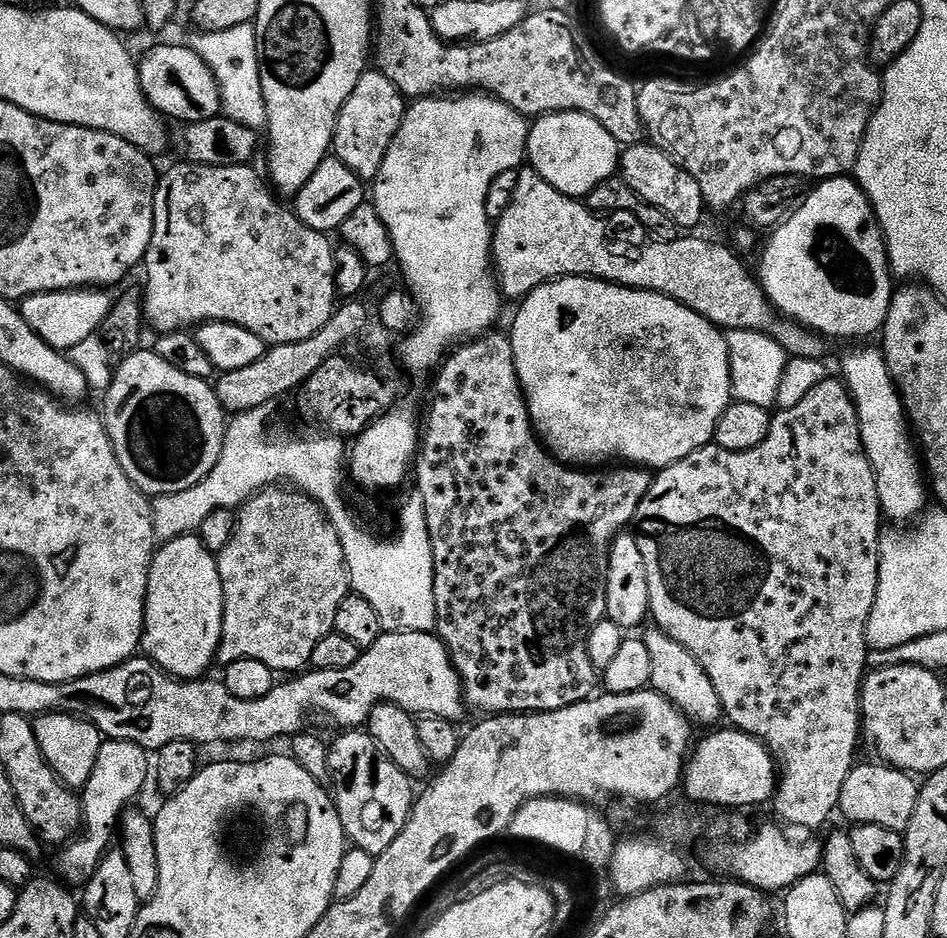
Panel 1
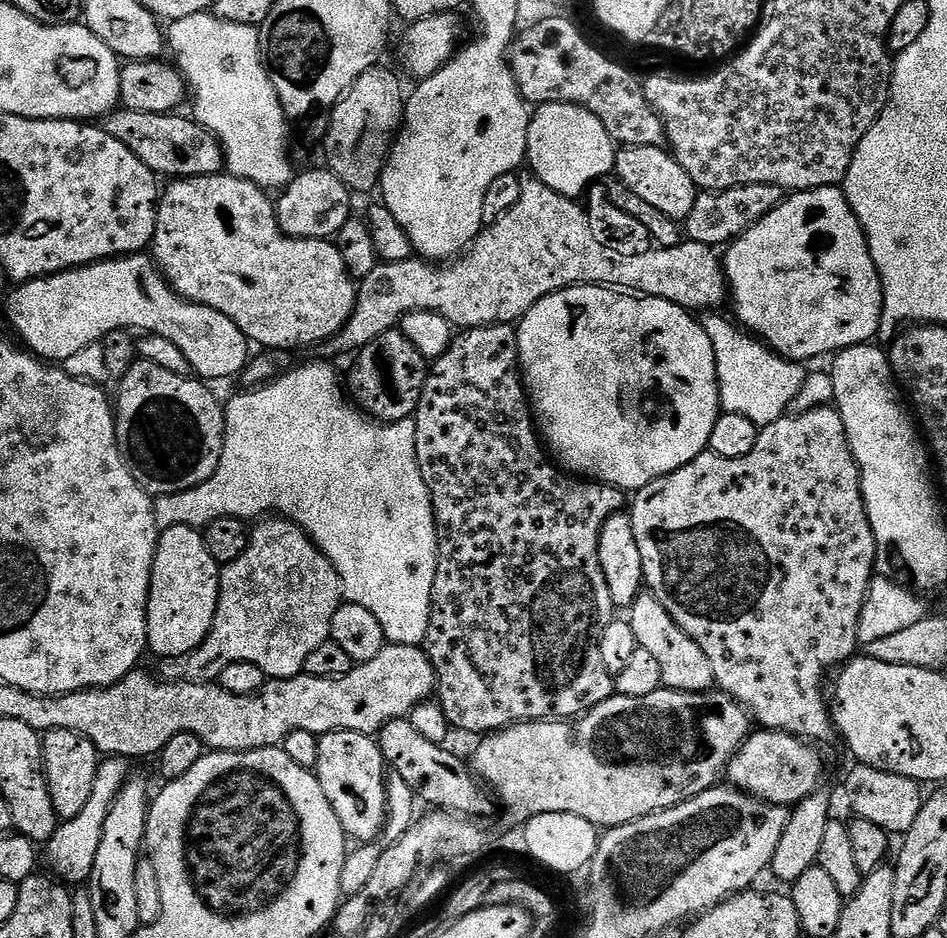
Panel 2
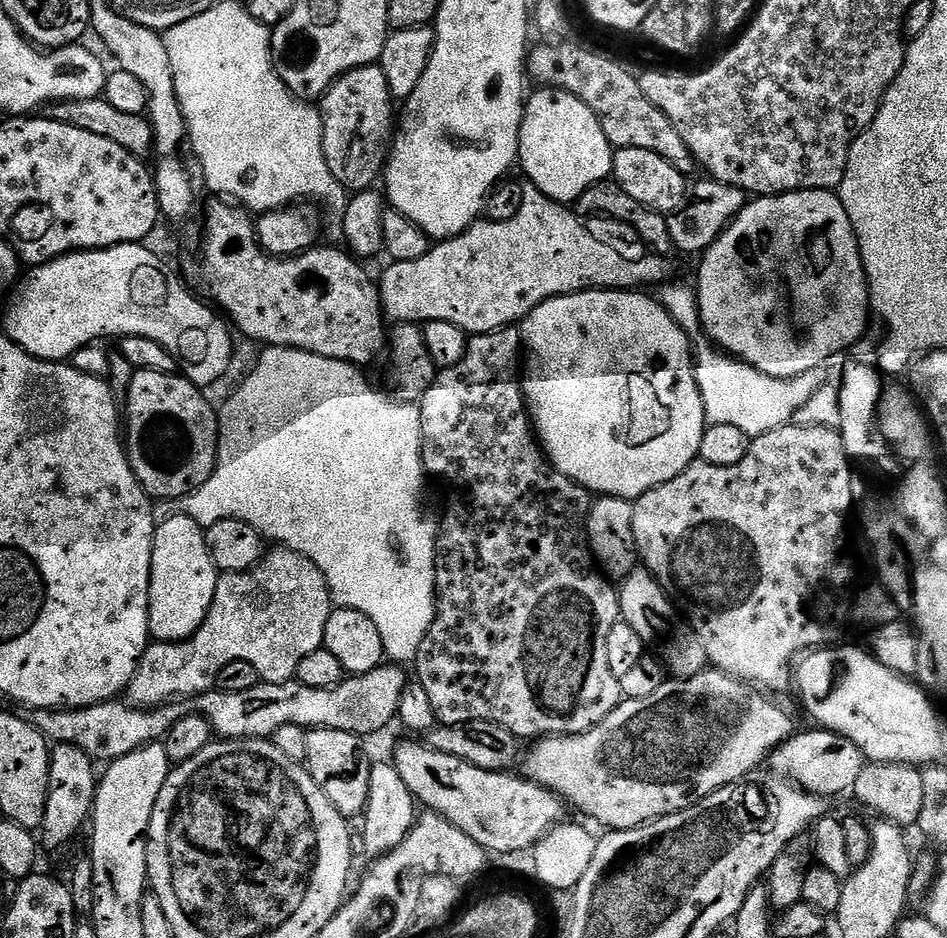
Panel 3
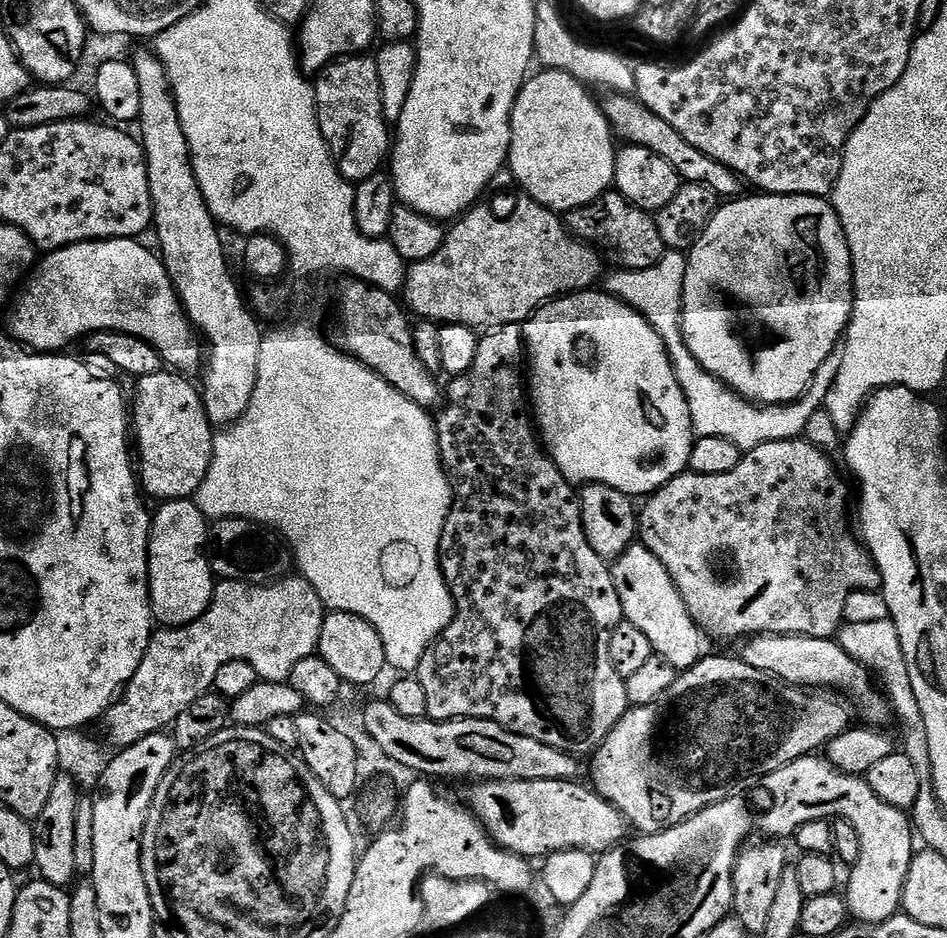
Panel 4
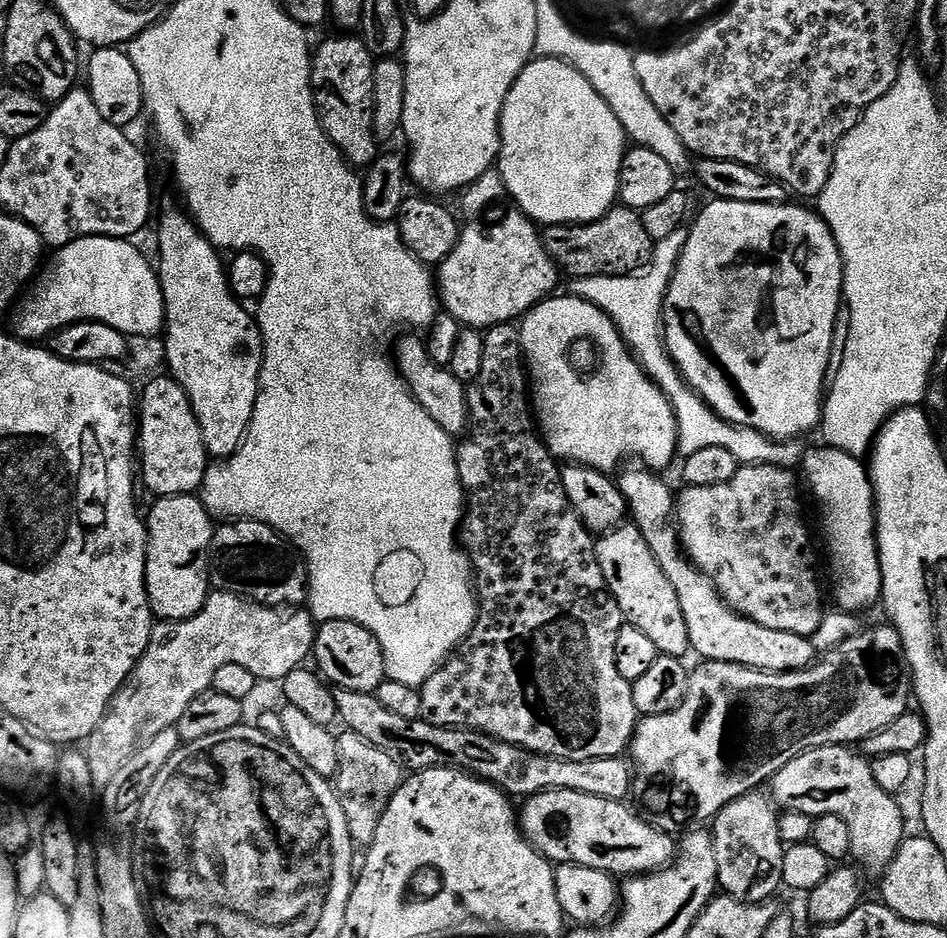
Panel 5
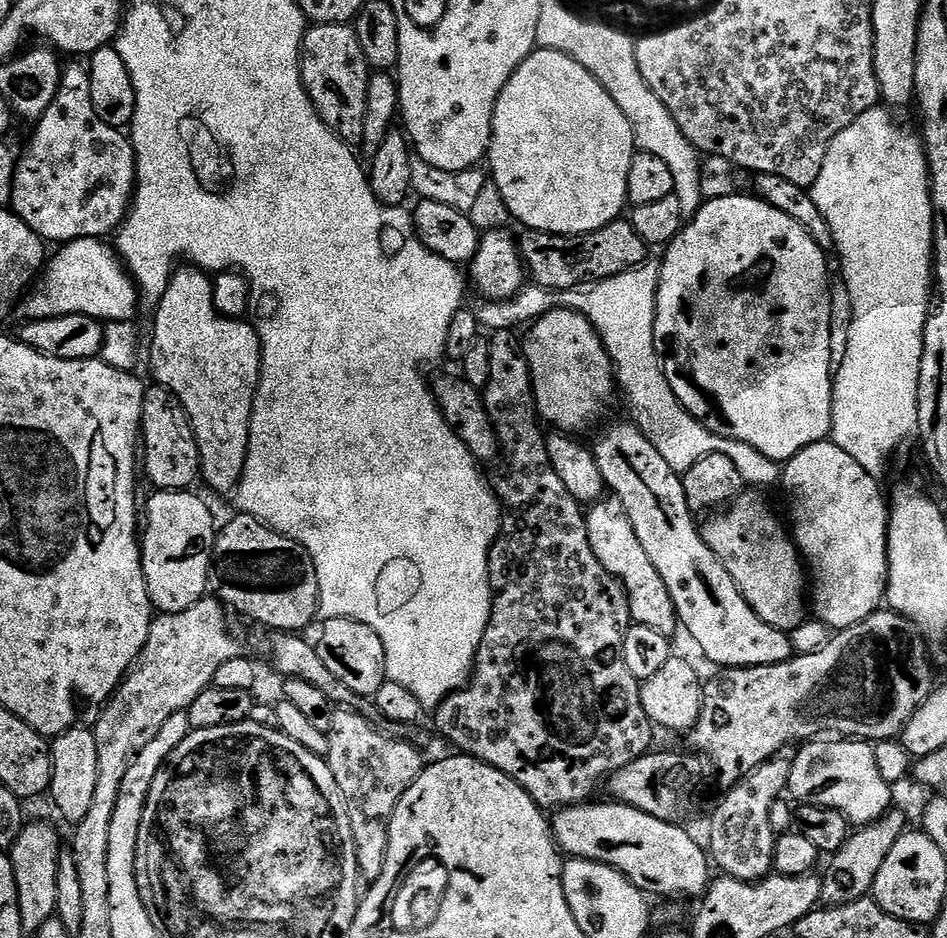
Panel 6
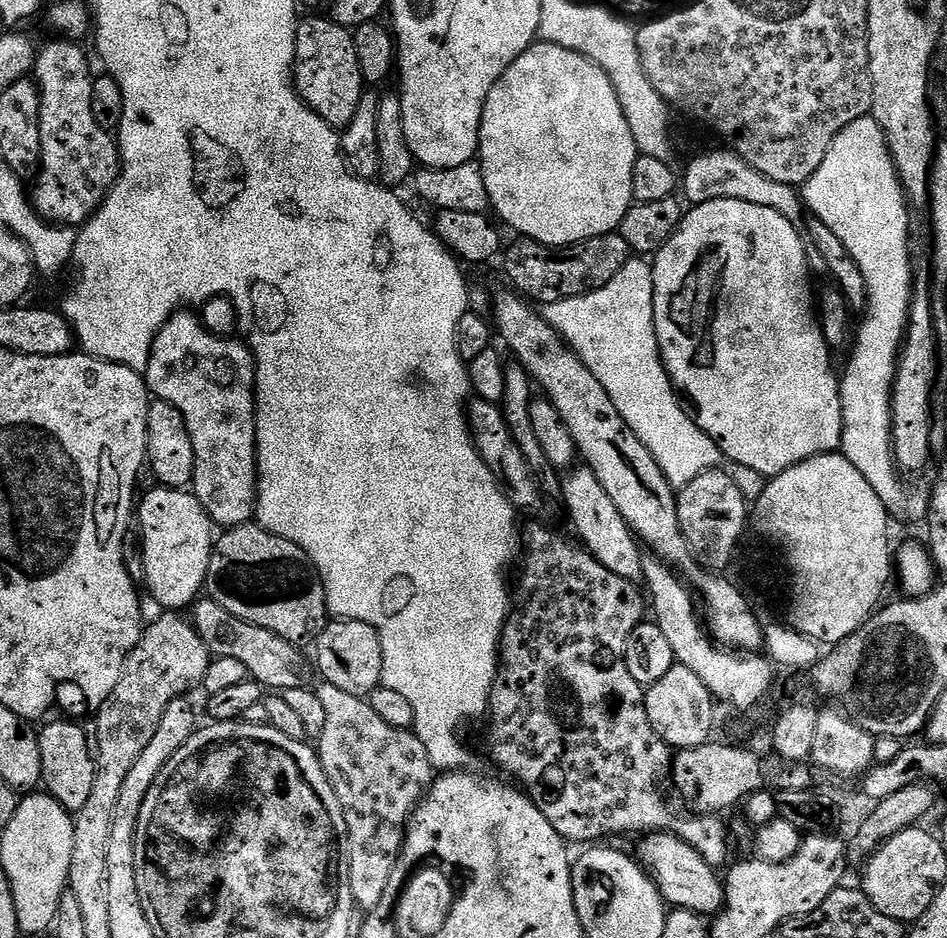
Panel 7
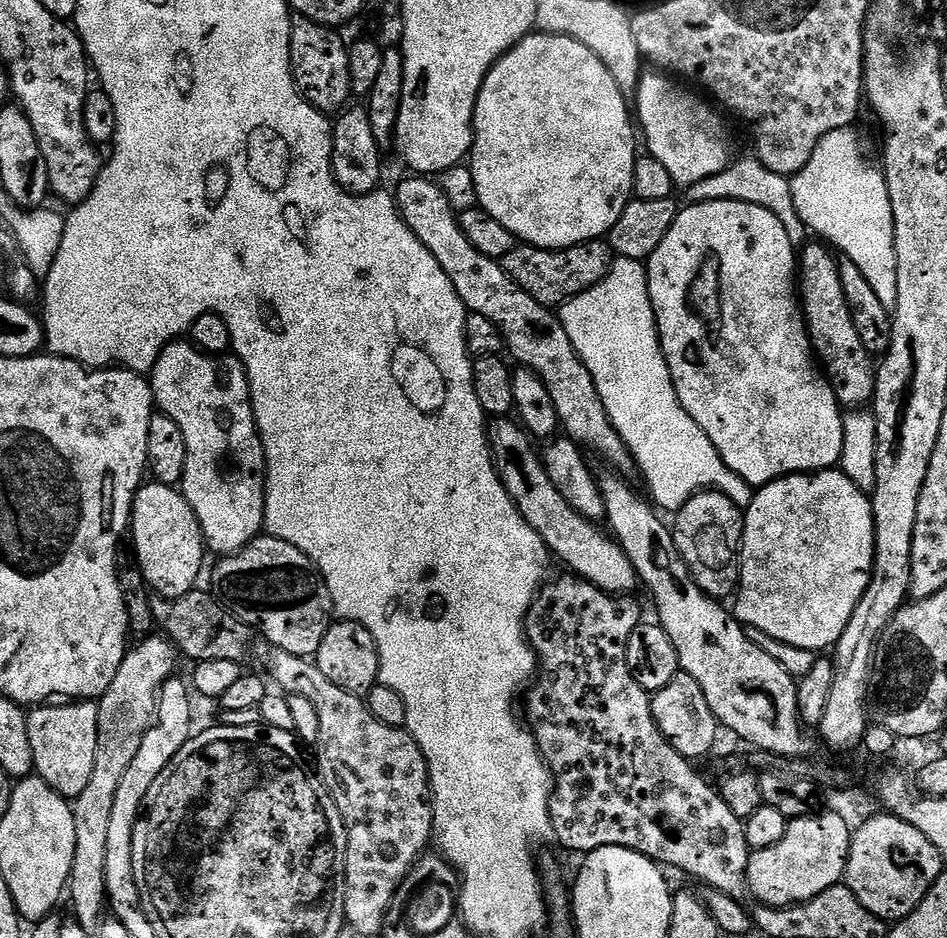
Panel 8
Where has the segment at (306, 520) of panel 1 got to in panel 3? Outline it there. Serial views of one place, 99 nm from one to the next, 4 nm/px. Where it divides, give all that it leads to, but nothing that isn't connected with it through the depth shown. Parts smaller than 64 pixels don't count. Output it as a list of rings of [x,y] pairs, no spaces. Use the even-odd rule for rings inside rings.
[[[276,546],[265,555],[250,570],[245,572],[225,572],[216,581],[216,589],[214,590],[214,602],[210,606],[210,614],[206,614],[206,622],[202,622],[202,626],[197,632],[190,637],[189,640],[179,640],[173,644],[165,644],[163,642],[149,643],[147,650],[142,654],[142,658],[138,662],[138,670],[134,674],[134,678],[128,684],[126,696],[133,705],[142,708],[159,708],[161,704],[171,704],[177,698],[195,698],[210,692],[216,688],[216,679],[218,674],[222,674],[225,666],[230,666],[230,662],[250,662],[250,666],[254,666],[254,670],[258,670],[261,681],[270,684],[285,684],[287,680],[293,679],[298,670],[298,662],[302,662],[302,658],[306,658],[306,654],[314,654],[314,650],[318,650],[324,643],[324,635],[326,634],[326,618],[330,618],[332,609],[332,595],[326,586],[326,578],[322,574],[322,570],[318,570],[318,566],[314,566],[314,562],[310,562],[310,558],[306,558],[302,554],[298,554],[294,550],[283,546]]]

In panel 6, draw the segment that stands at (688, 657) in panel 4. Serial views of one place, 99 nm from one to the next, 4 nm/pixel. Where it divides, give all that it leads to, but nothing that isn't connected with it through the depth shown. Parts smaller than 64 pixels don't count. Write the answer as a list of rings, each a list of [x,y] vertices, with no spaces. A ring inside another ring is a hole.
[[[614,495],[599,499],[587,509],[584,521],[594,558],[598,558],[598,562],[606,566],[609,574],[619,580],[628,595],[632,624],[650,626],[650,630],[658,630],[658,634],[675,637],[678,621],[670,590],[666,590],[666,582],[662,582],[658,570],[654,570],[650,563],[646,550],[642,550],[642,542],[638,542],[638,534],[634,534],[634,526],[630,526],[630,518],[626,518],[622,502],[618,502]]]

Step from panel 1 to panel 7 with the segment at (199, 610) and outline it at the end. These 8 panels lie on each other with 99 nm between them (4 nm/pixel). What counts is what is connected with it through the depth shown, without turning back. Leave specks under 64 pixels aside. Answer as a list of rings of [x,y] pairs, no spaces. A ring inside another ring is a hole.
[[[157,486],[152,492],[143,493],[142,500],[138,504],[138,519],[144,531],[143,583],[148,586],[149,594],[164,607],[161,609],[187,609],[195,605],[206,588],[214,547],[213,522],[202,502],[198,502],[195,494],[188,490]]]

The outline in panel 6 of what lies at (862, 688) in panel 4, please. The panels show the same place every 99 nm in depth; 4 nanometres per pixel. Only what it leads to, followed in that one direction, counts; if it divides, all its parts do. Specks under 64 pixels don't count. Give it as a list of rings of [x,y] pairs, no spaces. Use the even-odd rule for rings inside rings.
[[[635,423],[610,425],[597,438],[594,451],[605,485],[610,489],[611,495],[616,496],[618,502],[622,502],[626,518],[630,518],[630,526],[634,526],[638,542],[642,542],[642,550],[646,550],[654,570],[658,570],[662,582],[666,582],[666,590],[670,590],[679,627],[683,631],[685,628],[692,635],[692,640],[700,647],[701,654],[710,663],[721,664],[719,667],[724,670],[781,664],[791,660],[794,649],[789,633],[780,632],[774,626],[762,622],[762,618],[754,614],[746,598],[742,598],[738,586],[734,586],[730,574],[726,574],[726,566],[718,562],[718,554],[714,554],[714,550],[706,546],[697,517],[686,502],[681,473],[675,472],[670,462],[666,462],[666,458],[658,454],[658,450],[646,439],[644,433],[637,429]]]

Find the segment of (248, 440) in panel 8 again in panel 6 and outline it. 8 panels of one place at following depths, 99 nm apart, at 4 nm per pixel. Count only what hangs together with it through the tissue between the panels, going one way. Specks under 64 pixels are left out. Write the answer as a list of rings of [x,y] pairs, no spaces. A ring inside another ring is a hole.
[[[182,266],[173,271],[170,282],[166,286],[166,294],[155,305],[156,317],[152,320],[152,345],[148,348],[148,368],[159,387],[170,390],[178,398],[178,402],[186,410],[188,421],[192,424],[194,438],[198,442],[200,451],[200,476],[216,492],[235,493],[237,485],[244,473],[246,466],[246,454],[248,453],[248,439],[250,438],[250,422],[252,421],[252,403],[256,397],[256,388],[260,385],[260,339],[256,329],[252,327],[247,319],[234,316],[224,316],[214,306],[214,294],[212,293],[212,280],[209,273],[195,267]]]

